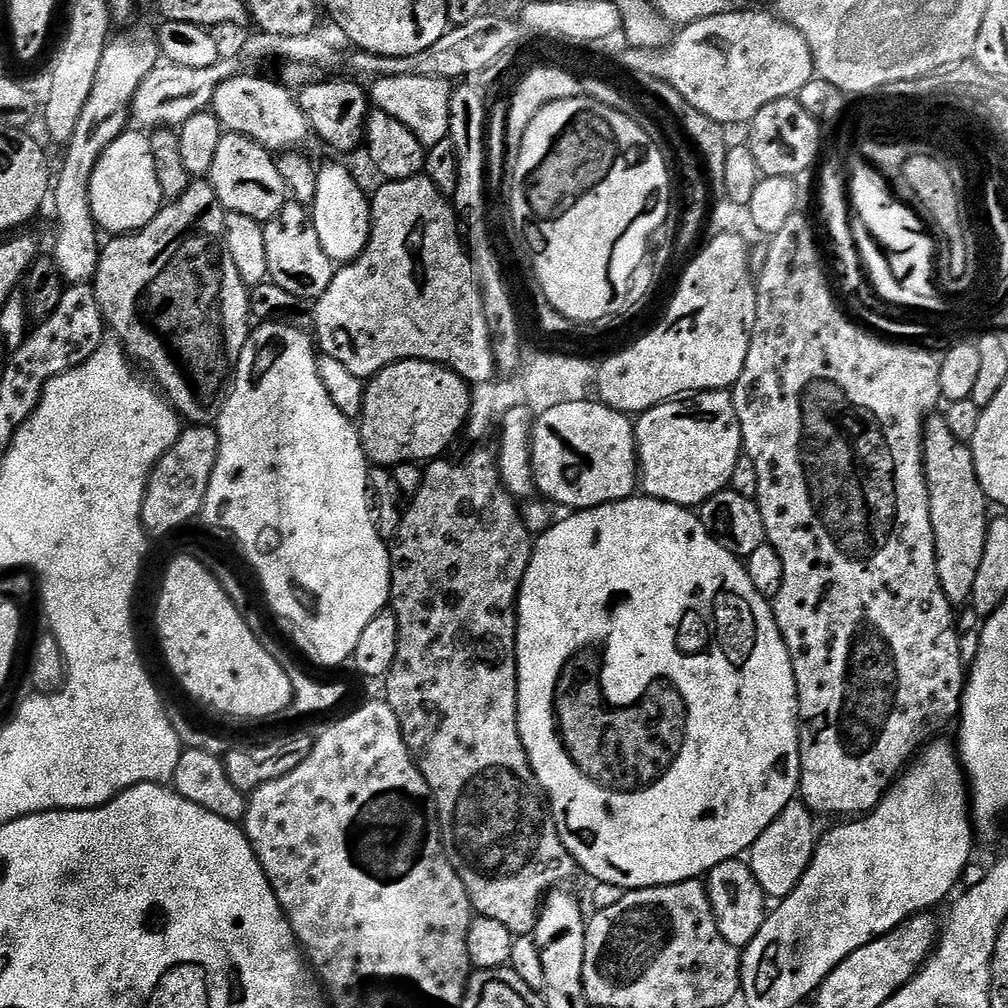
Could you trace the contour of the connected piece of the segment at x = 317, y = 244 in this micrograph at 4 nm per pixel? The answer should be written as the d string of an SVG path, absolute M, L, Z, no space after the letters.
M289 199L274 214L274 218L263 221L266 238L266 266L268 280L282 286L286 294L294 294L301 302L314 302L326 292L326 286L334 278L337 265L322 250L322 242L318 238L318 230L314 230L312 213L305 205Z

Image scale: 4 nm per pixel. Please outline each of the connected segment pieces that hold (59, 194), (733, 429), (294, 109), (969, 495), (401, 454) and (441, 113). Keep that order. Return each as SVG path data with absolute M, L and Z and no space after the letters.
M151 31L128 32L125 36L118 34L108 41L102 63L98 65L98 74L94 74L94 88L90 90L90 98L86 98L86 106L82 106L82 118L78 118L74 126L74 138L70 138L66 146L65 152L68 153L60 164L60 173L57 176L55 173L54 183L50 188L50 204L56 207L56 245L50 249L50 255L65 285L87 284L96 279L102 239L100 240L101 233L90 210L90 178L94 178L94 166L98 166L98 158L106 150L106 146L110 146L110 142L114 142L126 131L127 124L124 123L129 123L134 94L138 86L142 86L146 74L150 74L150 70L154 70L161 60L160 45L156 43Z
M717 390L715 392L698 392L689 395L687 398L677 398L669 400L666 404L654 406L649 412L639 413L638 419L635 421L636 429L636 459L638 461L638 484L642 489L643 495L654 500L667 500L670 504L678 504L681 508L689 510L695 509L697 506L704 504L714 494L725 491L732 483L732 475L734 474L734 465L738 462L738 458L742 454L744 439L742 438L742 430L738 422L738 414L734 410L734 402L732 401L731 391Z
M231 76L214 90L210 110L220 119L225 133L236 132L250 138L273 154L299 149L310 140L310 129L302 110L296 104L296 96L283 83L263 80L260 76Z
M940 414L929 416L924 425L924 477L928 480L930 518L936 535L938 582L950 603L964 606L972 599L982 550L986 550L990 504L976 477L971 447L950 434L950 426Z
M400 360L396 364L391 364L388 368L384 368L376 376L371 377L367 381L364 389L364 405L358 417L358 431L360 433L360 441L364 447L364 455L368 457L369 461L376 466L395 466L397 464L416 464L423 462L431 462L437 458L443 457L444 452L452 444L452 439L455 438L459 432L468 423L468 411L472 405L472 392L468 381L464 380L453 372L452 369L444 367L442 364L434 364L431 360Z
M381 76L370 88L370 100L379 111L390 114L390 118L398 118L406 130L410 130L423 144L425 149L433 148L438 142L449 139L448 127L454 124L452 119L452 93L453 89L445 81L434 78L414 78L413 76Z

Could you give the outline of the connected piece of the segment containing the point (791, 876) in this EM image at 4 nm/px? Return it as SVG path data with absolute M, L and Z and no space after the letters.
M793 802L786 806L786 810L782 810L782 814L778 814L774 823L758 838L758 842L754 842L750 850L752 873L754 878L758 878L765 896L783 898L799 886L818 843L817 837L812 837L812 820L813 813L809 812L803 802Z

